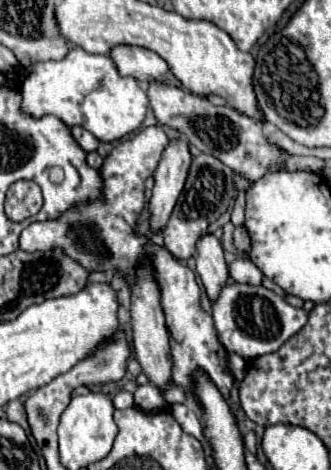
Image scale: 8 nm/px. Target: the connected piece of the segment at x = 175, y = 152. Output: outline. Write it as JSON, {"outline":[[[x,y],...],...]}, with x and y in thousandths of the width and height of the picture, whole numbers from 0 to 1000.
{"outline":[[[514,296],[502,317],[489,321],[477,360],[465,368],[465,402],[453,423],[453,470],[459,487],[489,487],[508,470],[538,415],[556,402],[556,385],[568,377],[568,360],[580,347],[580,326],[568,304],[550,296]]]}

